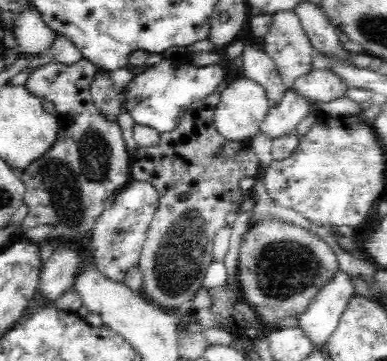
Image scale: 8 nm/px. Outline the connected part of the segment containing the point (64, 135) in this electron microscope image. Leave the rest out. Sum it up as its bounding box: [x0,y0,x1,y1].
[17,58,131,246]

